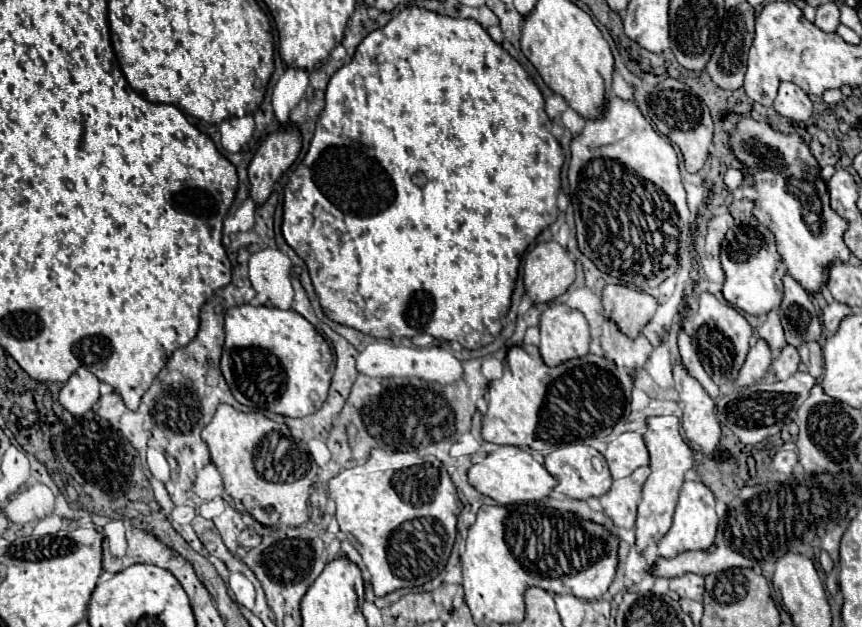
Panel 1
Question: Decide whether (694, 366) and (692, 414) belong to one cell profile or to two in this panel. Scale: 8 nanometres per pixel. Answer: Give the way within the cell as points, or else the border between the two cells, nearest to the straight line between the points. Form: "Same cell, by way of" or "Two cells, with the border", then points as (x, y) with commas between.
Two cells, with the border (683, 364), (701, 383), (701, 386), (709, 393), (709, 396), (712, 396), (715, 400)

